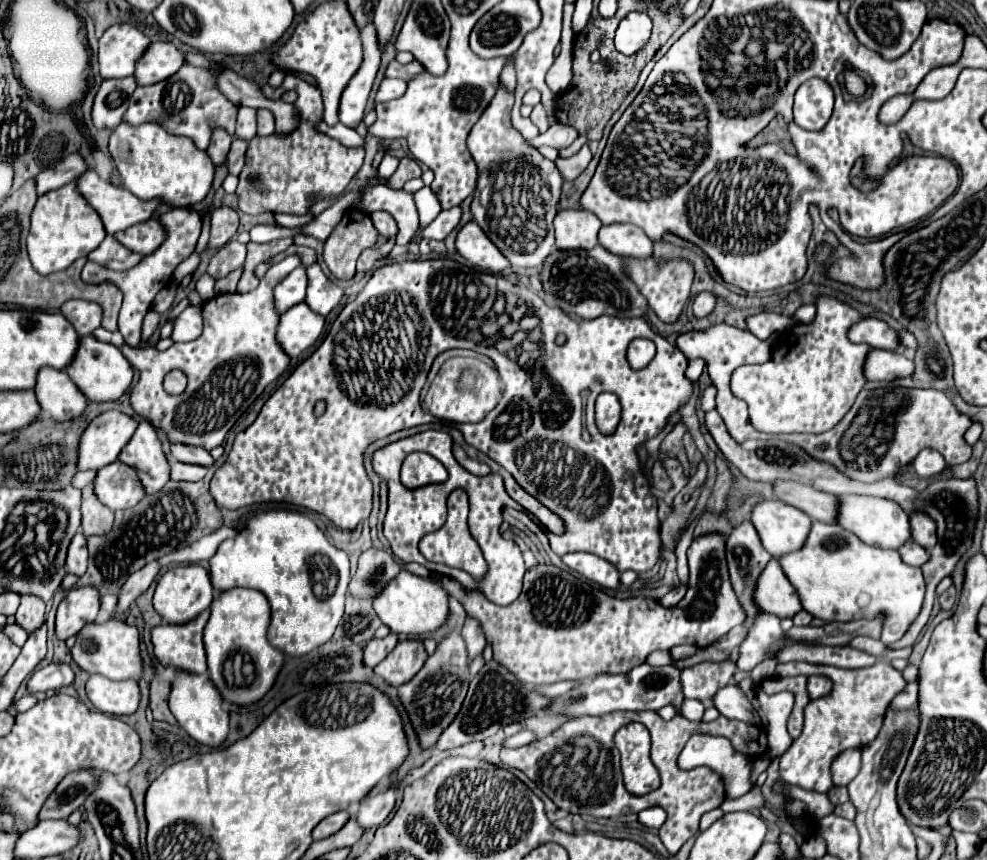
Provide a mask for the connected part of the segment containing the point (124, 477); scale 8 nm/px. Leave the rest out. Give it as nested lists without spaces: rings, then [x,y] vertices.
[[[114,461],[96,473],[94,495],[102,505],[118,511],[134,507],[144,497],[144,489],[136,479],[136,471],[120,461]]]

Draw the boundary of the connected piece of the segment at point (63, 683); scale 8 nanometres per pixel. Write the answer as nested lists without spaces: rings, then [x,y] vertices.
[[[50,663],[48,667],[36,671],[30,681],[28,681],[28,691],[38,693],[38,691],[48,691],[48,689],[60,689],[68,687],[74,683],[74,671],[66,663]]]

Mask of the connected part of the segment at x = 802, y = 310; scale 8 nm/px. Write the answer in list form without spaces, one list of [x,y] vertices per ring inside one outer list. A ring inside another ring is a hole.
[[[813,304],[802,305],[793,315],[793,319],[799,323],[809,323],[816,315],[816,308]]]

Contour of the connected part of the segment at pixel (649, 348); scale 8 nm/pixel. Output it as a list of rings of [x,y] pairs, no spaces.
[[[634,339],[628,347],[628,361],[632,369],[642,369],[654,359],[654,343],[648,339]]]

